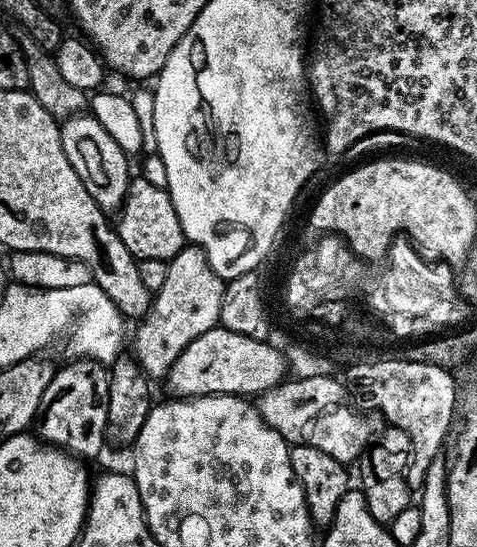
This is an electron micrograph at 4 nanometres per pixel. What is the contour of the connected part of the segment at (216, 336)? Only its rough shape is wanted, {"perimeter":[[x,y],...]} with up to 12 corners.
{"perimeter":[[209,329],[164,384],[178,399],[263,393],[288,373],[269,340]]}

